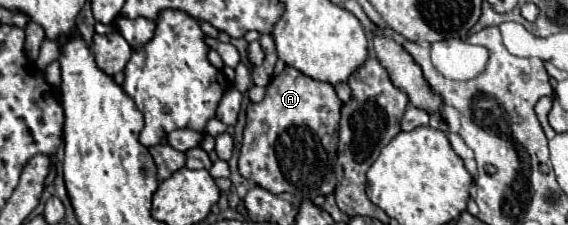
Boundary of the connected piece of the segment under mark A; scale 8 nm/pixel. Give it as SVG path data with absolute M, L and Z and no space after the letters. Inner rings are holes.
M285 67L283 73L269 81L263 101L247 105L247 123L239 153L241 175L271 193L291 193L297 199L315 199L317 195L333 193L337 185L335 163L339 143L339 113L341 101L329 83L315 83L315 79L299 75L299 71L293 67Z

